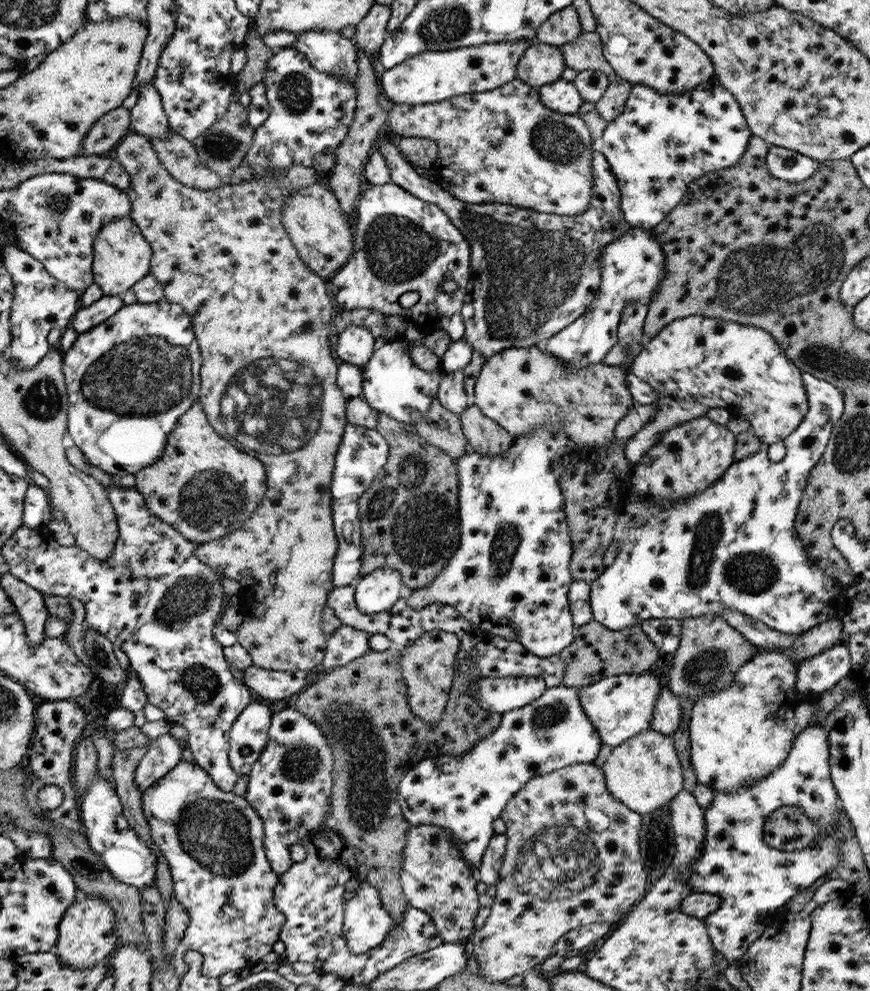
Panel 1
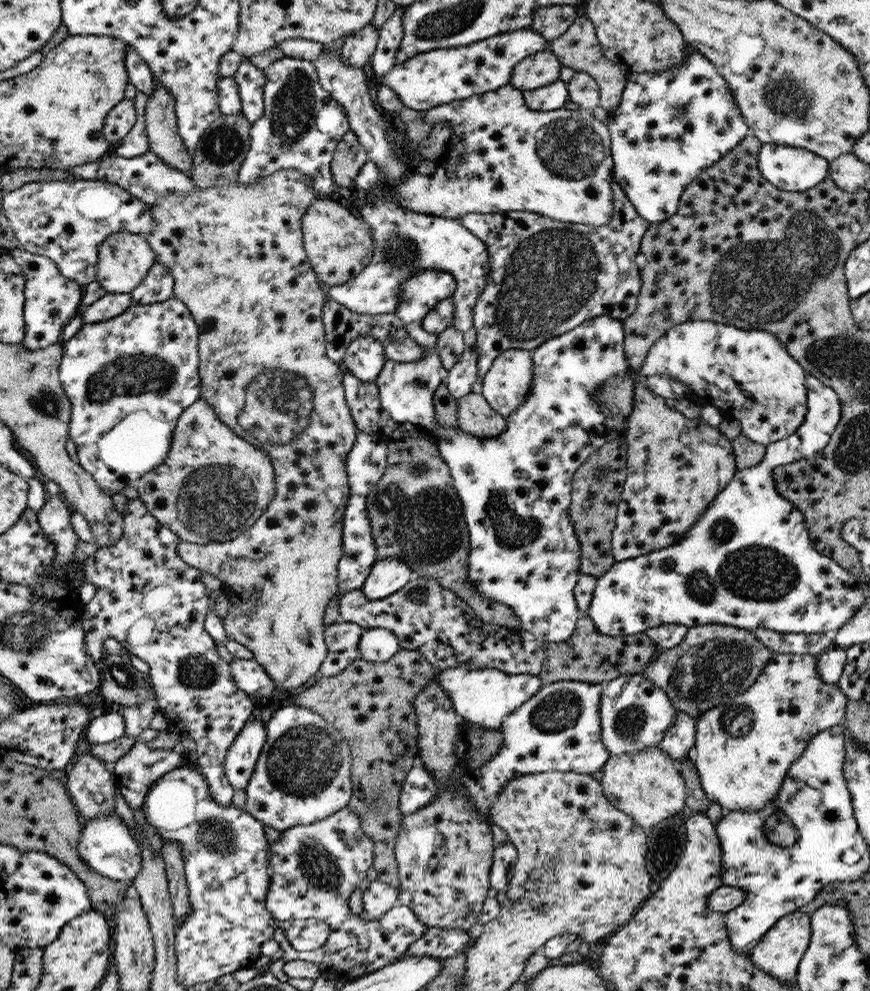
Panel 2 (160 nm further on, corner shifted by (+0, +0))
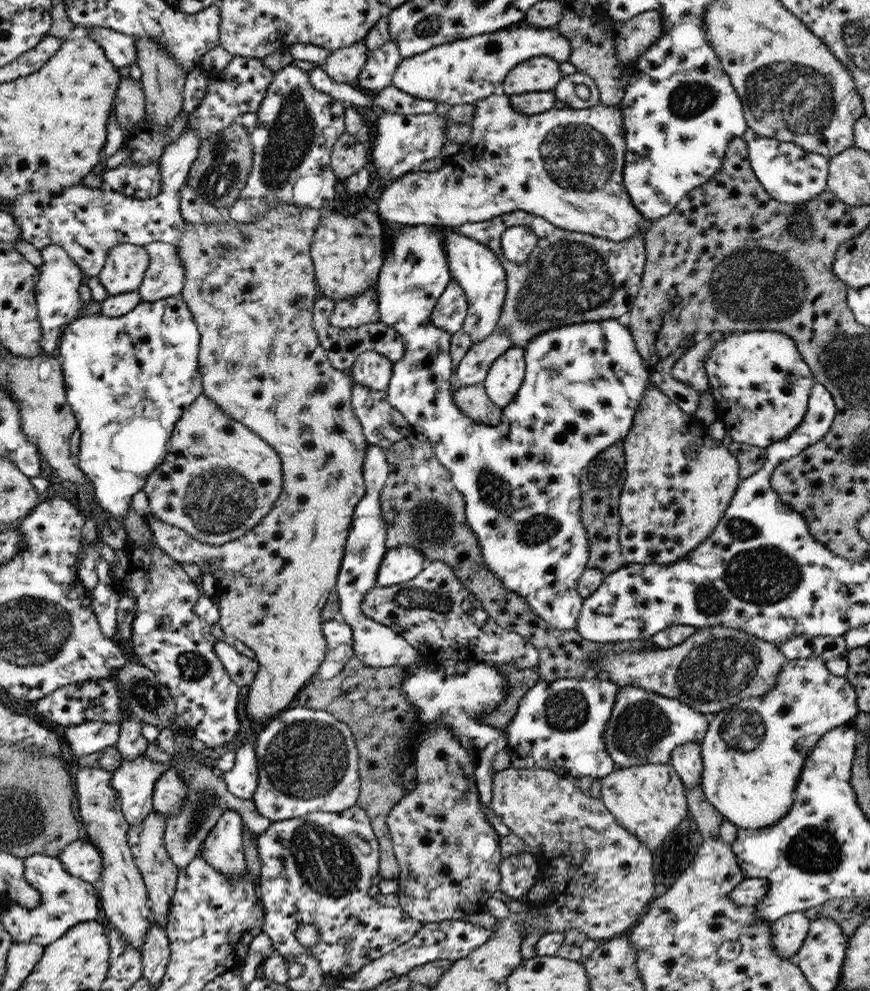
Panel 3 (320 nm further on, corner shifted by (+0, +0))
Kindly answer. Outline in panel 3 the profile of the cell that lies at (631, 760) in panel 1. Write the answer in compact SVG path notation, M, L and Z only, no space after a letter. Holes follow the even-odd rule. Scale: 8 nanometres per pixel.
M641 764L617 769L600 780L601 801L620 826L654 852L688 814L687 793L676 769L669 764Z

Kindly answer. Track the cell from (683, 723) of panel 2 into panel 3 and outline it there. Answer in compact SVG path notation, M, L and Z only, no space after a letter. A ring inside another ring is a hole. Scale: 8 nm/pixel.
M687 742L671 754L670 764L676 769L686 790L701 784L703 762L701 745Z

